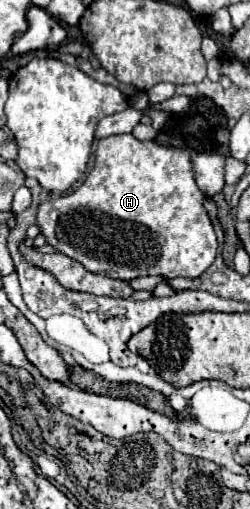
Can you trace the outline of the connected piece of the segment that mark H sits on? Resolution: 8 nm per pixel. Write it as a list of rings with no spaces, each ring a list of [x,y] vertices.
[[[132,133],[110,135],[106,139],[100,139],[98,147],[96,147],[96,165],[90,171],[90,175],[86,177],[86,181],[74,193],[62,195],[56,201],[42,203],[40,209],[38,209],[38,227],[40,227],[42,235],[46,237],[46,241],[56,251],[68,255],[70,259],[76,259],[78,263],[82,263],[92,273],[106,273],[108,277],[122,279],[122,281],[132,281],[132,279],[144,277],[144,275],[162,275],[162,277],[168,277],[168,279],[172,279],[172,277],[190,277],[190,279],[194,279],[194,277],[202,275],[214,263],[216,249],[218,249],[210,217],[208,217],[208,213],[202,205],[202,191],[196,187],[196,181],[194,181],[194,175],[192,175],[190,151],[188,149],[176,149],[176,147],[164,147],[164,145],[158,145],[156,141],[138,141]]]

